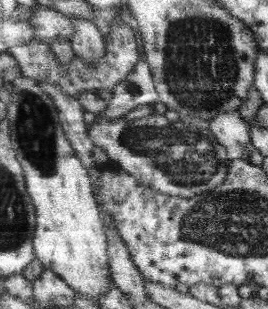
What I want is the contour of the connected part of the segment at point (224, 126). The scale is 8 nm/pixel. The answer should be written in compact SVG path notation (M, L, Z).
M238 112L223 113L208 123L211 133L223 147L252 144L252 128Z

